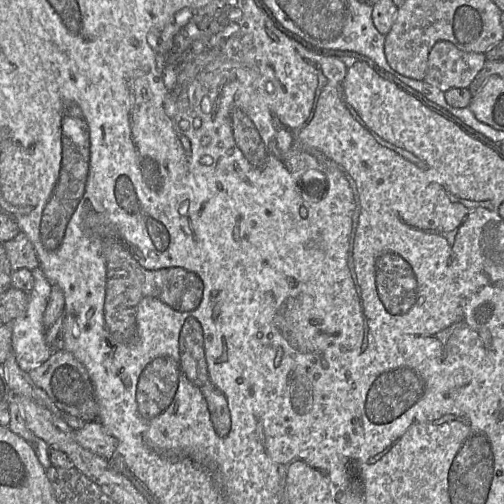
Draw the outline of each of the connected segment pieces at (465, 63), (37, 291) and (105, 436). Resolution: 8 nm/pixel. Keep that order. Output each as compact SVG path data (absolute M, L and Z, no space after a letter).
M438 41L429 53L423 80L442 92L468 88L486 60L484 53L465 52L451 42Z
M41 268L32 271L34 287L26 311L12 323L12 352L19 367L29 372L41 366L53 353L46 343L44 313L51 294L51 282Z
M98 420L87 422L82 429L74 430L74 435L83 448L107 460L116 454L117 440L109 435Z

